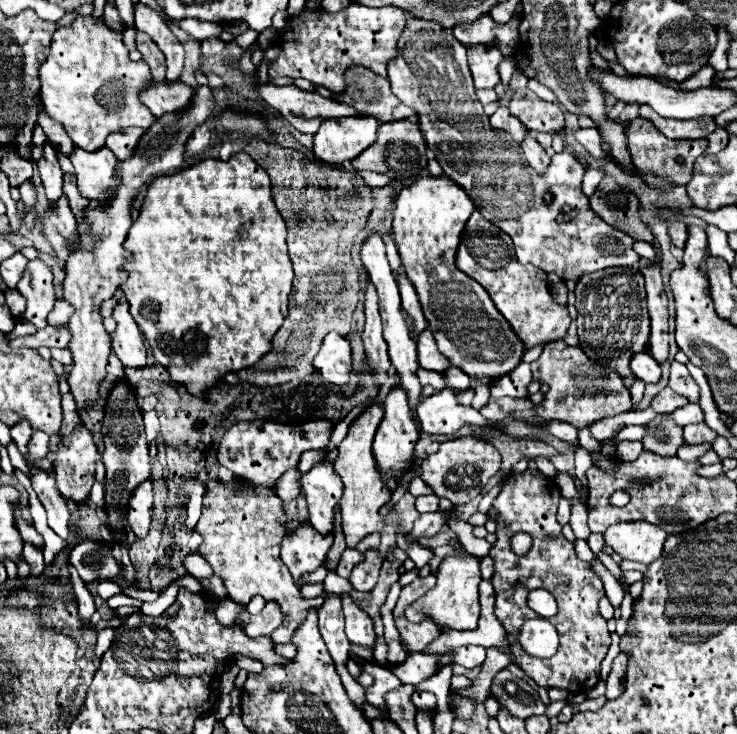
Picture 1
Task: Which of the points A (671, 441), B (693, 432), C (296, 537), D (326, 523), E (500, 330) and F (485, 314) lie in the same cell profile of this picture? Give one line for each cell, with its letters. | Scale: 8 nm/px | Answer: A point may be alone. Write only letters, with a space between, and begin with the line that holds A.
A
B
C
D
E F

